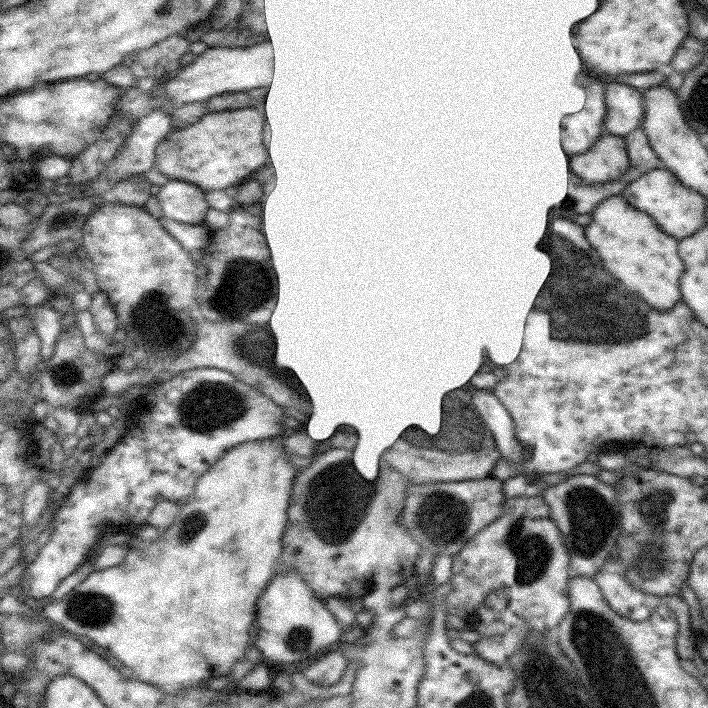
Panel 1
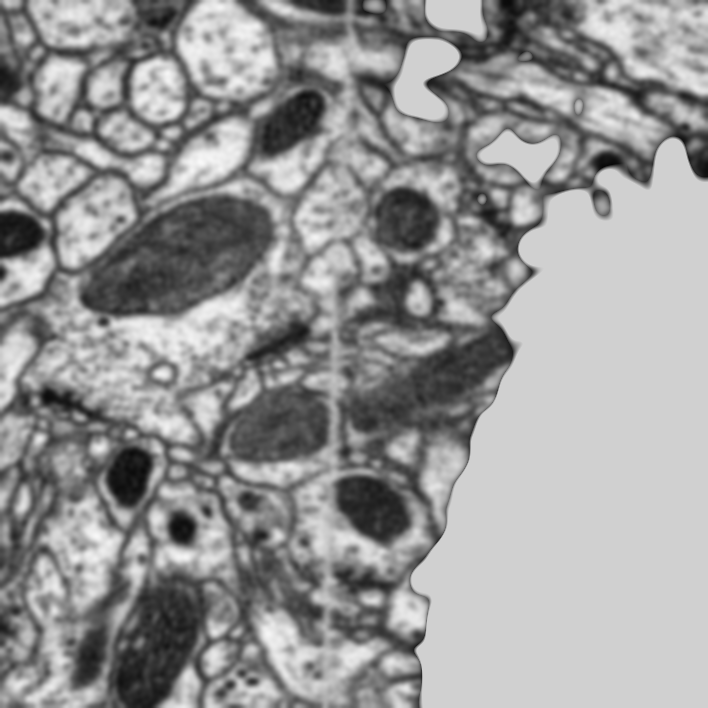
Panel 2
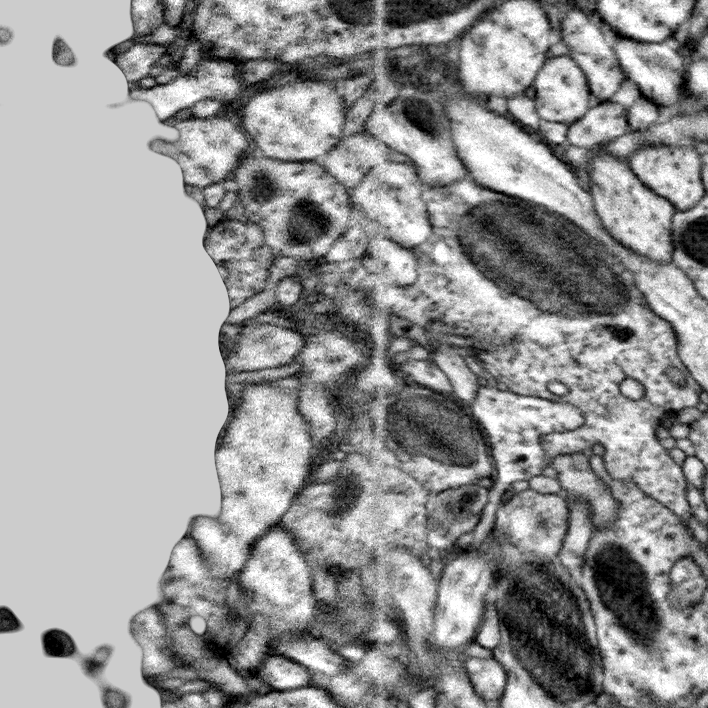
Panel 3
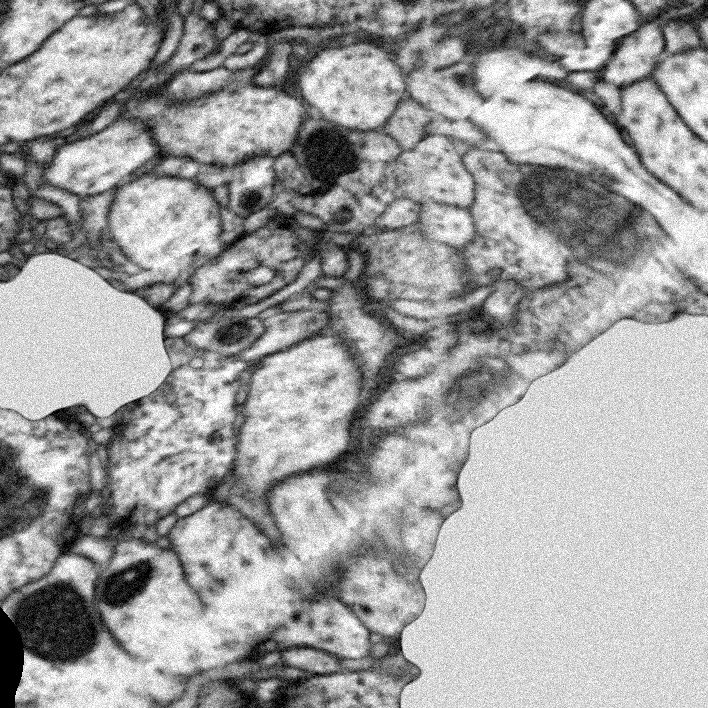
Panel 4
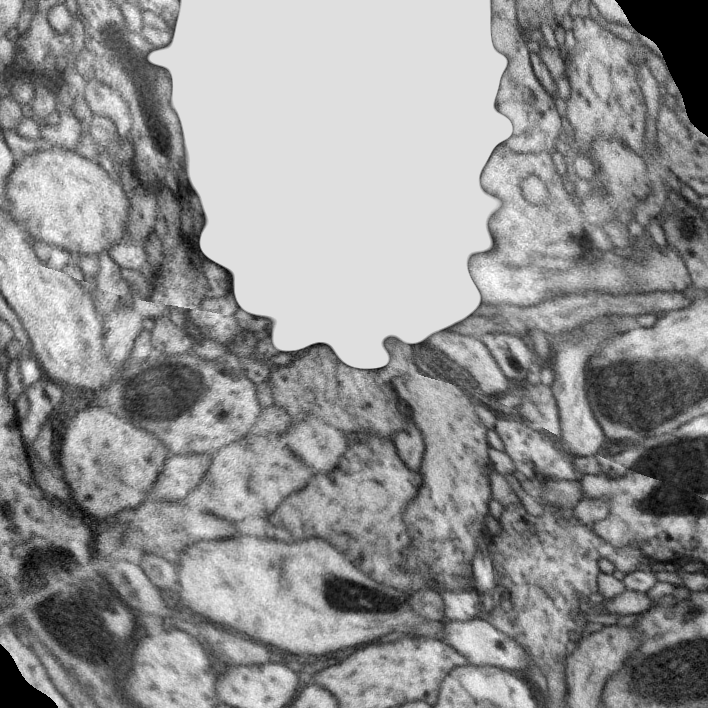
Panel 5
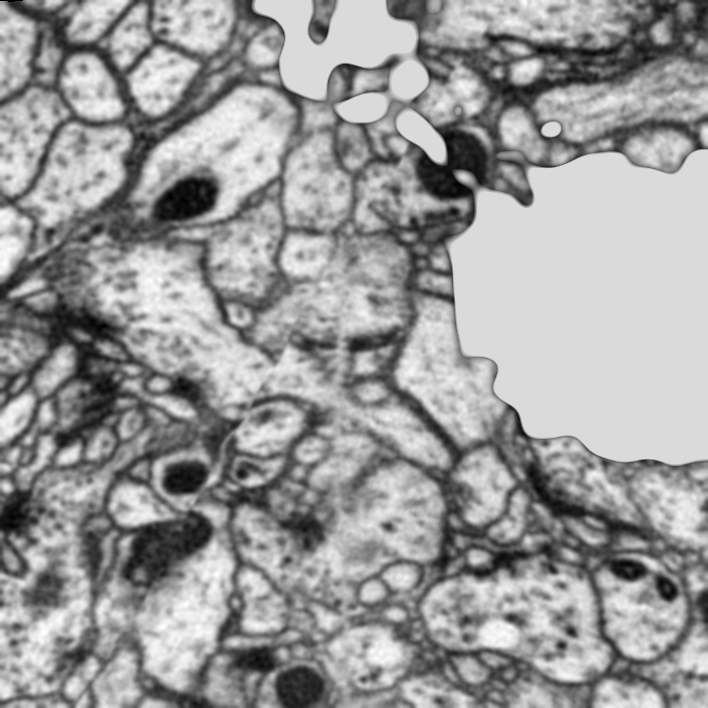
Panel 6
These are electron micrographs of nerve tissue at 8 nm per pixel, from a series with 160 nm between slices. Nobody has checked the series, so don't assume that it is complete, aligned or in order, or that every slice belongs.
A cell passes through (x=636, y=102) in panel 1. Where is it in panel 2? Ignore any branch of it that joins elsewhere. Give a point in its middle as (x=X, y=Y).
(x=104, y=90)

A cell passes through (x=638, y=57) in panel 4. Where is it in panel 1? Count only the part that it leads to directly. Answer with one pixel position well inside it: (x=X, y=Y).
(x=605, y=162)

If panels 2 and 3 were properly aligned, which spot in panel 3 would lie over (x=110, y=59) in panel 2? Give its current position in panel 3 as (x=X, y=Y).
(x=610, y=61)

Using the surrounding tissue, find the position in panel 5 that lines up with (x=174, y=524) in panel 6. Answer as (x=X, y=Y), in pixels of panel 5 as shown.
(x=573, y=402)

